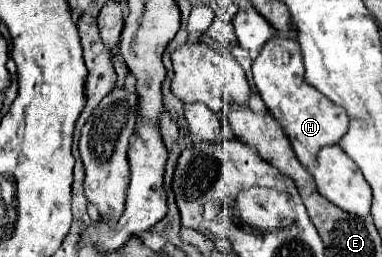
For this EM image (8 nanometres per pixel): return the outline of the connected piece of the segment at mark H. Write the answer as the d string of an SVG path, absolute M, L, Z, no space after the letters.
M276 35L272 37L260 51L258 59L252 63L254 85L276 117L276 121L284 127L286 135L290 137L298 161L306 169L316 167L318 151L326 145L336 145L348 131L348 115L342 107L330 103L322 93L310 87L304 81L304 67L302 67L302 53L298 41L290 35Z

